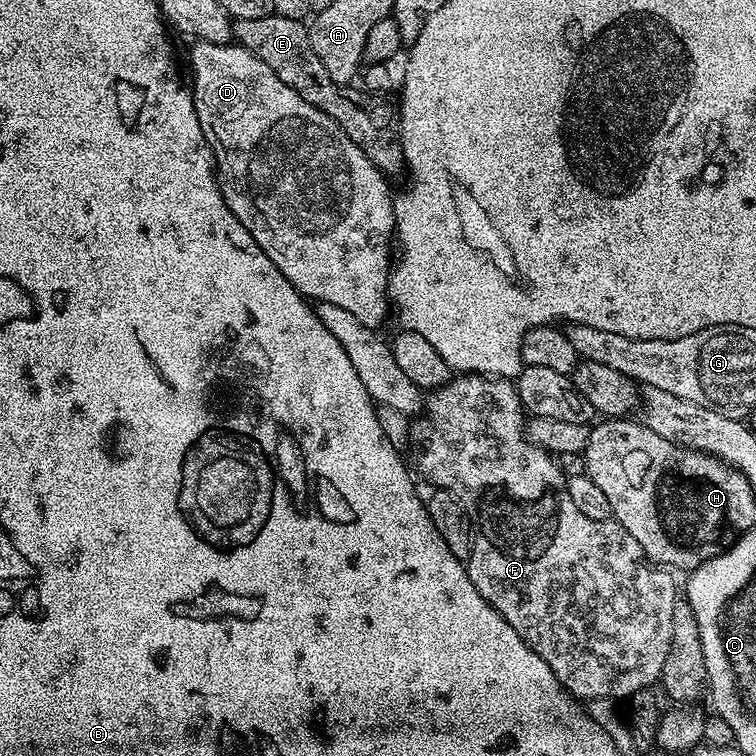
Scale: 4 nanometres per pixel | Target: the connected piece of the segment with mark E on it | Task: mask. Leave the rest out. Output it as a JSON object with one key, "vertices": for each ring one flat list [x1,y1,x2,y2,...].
{"vertices":[[271,15,249,20,236,20,234,24,234,40,247,52,258,57,286,86,293,88,306,102,310,102,318,110,322,110,330,118,334,118,337,126,355,143,366,136,366,132,356,132,356,112,358,98,365,89,360,86,349,86,334,82,330,74,326,74,326,66,314,54,310,46,308,28,299,20,291,20,285,16]]}

